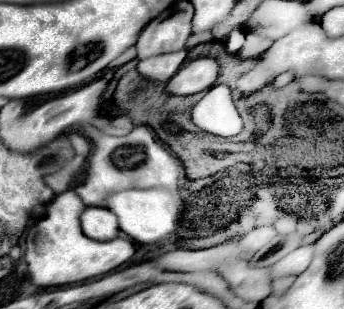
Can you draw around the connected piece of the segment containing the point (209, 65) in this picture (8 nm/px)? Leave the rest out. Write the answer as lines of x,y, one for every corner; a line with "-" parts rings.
205,57
199,61
191,61
167,83
167,93
193,95
193,93
205,91
217,79
217,71
219,71
219,65
215,63
215,59

